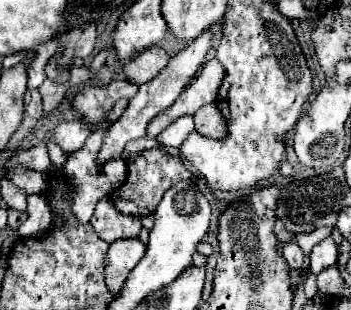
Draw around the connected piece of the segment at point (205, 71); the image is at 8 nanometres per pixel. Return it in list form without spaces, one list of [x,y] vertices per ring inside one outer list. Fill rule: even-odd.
[[[217,58],[209,60],[203,64],[199,70],[195,84],[187,86],[187,90],[179,96],[179,102],[175,102],[169,110],[163,110],[157,118],[153,118],[147,126],[147,136],[155,138],[161,134],[171,122],[175,122],[181,116],[193,116],[201,106],[215,102],[217,98],[217,88],[223,80],[223,66],[219,64]]]

